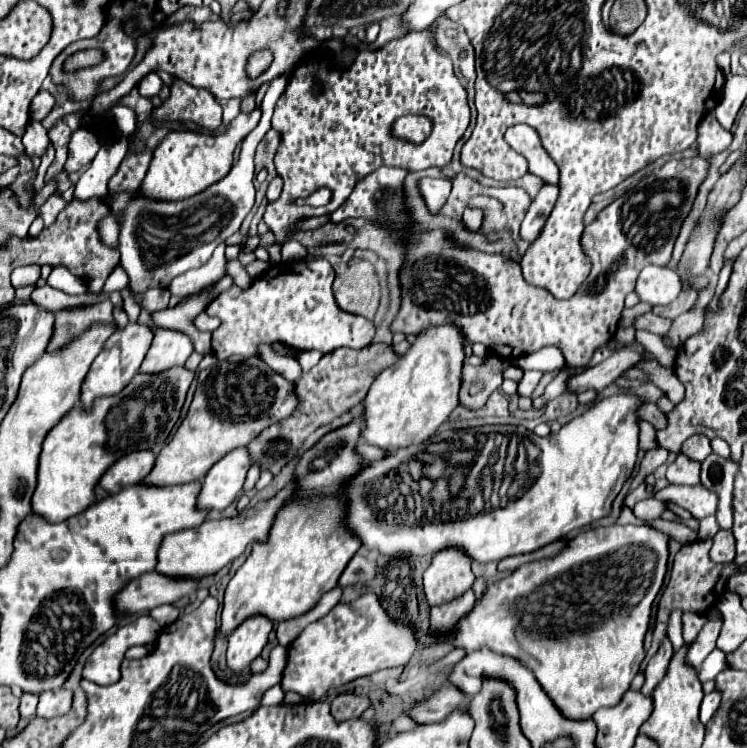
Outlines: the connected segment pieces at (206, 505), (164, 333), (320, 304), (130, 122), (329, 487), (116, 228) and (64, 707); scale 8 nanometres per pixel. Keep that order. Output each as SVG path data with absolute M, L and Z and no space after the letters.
M235 449L219 459L203 477L201 491L197 495L197 507L207 511L223 511L241 493L247 469L247 449Z
M157 329L151 349L141 363L141 373L161 373L171 367L183 367L193 353L193 343L187 335L169 329Z
M324 258L303 259L303 261L281 261L275 263L269 271L265 271L261 277L257 277L251 287L243 289L233 285L229 291L221 293L217 299L213 299L207 305L207 315L219 317L221 325L213 331L211 339L211 349L217 359L227 359L231 355L241 355L241 357L253 357L259 355L261 345L273 345L273 343L287 343L289 347L297 351L321 351L323 355L339 349L339 347L351 347L351 349L361 349L369 345L375 337L375 325L361 317L353 315L347 311L341 311L337 305L332 284L335 272L331 264Z
M118 103L111 109L111 117L117 134L129 136L136 129L136 113L129 107Z
M357 419L327 433L315 447L303 453L295 471L299 497L283 507L275 519L275 527L271 527L267 543L253 545L251 555L227 585L219 627L223 635L231 635L235 627L253 615L263 615L275 623L301 617L311 611L327 591L337 587L343 567L361 547L359 539L343 527L343 497L339 495L341 483L355 475L363 463L355 455L361 429L363 419Z
M109 211L109 215L99 223L101 241L103 241L107 247L117 249L117 247L119 247L119 231L121 231L121 221L113 215L113 211Z
M59 689L59 691L45 691L39 695L39 705L37 705L37 717L43 719L53 719L59 715L65 715L71 709L73 693L69 689Z

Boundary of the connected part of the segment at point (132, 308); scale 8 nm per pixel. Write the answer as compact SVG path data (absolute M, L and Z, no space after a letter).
M123 289L123 291L121 291L121 295L123 295L123 299L125 299L125 313L129 315L129 321L131 321L131 323L137 323L139 313L141 313L141 309L139 309L137 301L131 297L131 293L129 293L127 289Z

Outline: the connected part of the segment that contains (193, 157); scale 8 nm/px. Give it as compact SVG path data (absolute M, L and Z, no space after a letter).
M261 109L251 113L240 113L223 133L195 133L195 131L173 131L169 133L153 153L149 171L139 185L137 195L155 201L183 201L197 195L221 181L233 167L233 151L237 143L259 123Z

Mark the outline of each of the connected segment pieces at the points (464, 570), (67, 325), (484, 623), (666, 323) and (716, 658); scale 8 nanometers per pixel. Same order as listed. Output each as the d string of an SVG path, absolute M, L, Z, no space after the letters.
M455 547L439 551L425 571L423 583L429 607L445 605L459 599L475 583L469 555Z
M109 301L91 303L77 311L59 311L47 353L69 345L69 341L81 337L95 323L113 323L113 305Z
M615 525L583 531L559 555L527 563L487 587L485 595L455 629L455 645L465 647L467 653L489 647L501 655L521 659L565 717L589 719L599 707L617 705L639 673L639 665L645 659L643 641L649 631L651 607L667 575L669 539L669 535L651 525Z
M652 311L639 316L634 323L636 329L644 329L661 337L667 335L671 325L671 319L656 316Z
M715 649L707 659L705 659L705 665L699 669L699 681L705 683L705 681L711 681L715 679L715 675L719 671L723 671L727 665L725 665L725 653L721 649Z

